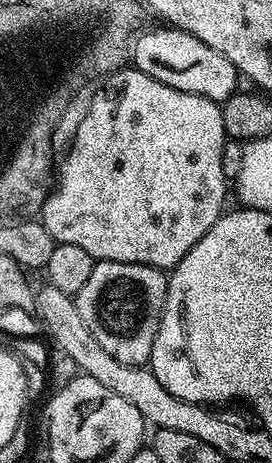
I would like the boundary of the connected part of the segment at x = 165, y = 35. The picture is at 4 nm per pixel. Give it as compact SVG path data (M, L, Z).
M163 27L165 29L146 28L136 36L132 47L132 64L140 71L175 87L179 91L194 93L218 103L225 101L232 93L238 92L239 74L237 69L219 51L211 51L207 43L182 29Z

